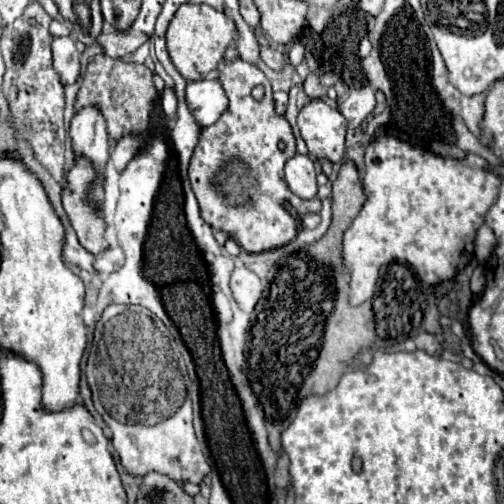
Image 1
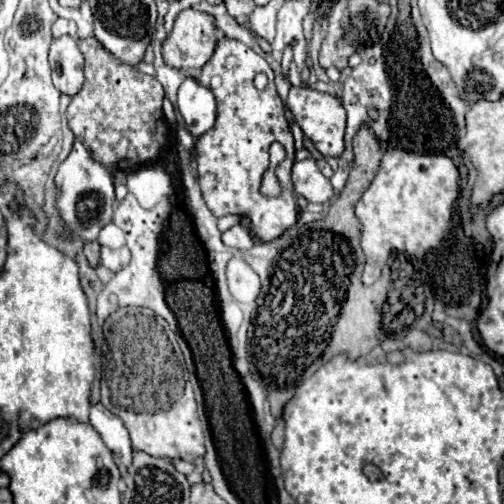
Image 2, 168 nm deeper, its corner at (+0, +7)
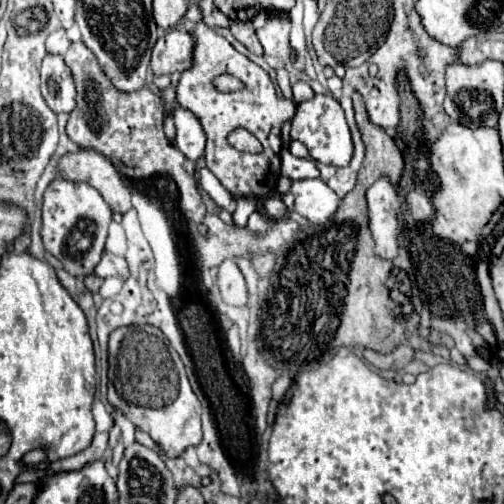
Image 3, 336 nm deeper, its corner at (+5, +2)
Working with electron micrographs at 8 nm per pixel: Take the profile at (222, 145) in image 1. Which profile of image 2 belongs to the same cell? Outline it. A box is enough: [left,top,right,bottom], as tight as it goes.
[196,39,298,241]

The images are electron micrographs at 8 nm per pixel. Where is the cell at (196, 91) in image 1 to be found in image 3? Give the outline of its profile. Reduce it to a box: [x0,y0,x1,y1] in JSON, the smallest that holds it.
[173,108,205,162]

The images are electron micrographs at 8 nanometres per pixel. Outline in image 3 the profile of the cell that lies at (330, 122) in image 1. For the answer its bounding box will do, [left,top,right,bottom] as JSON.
[291,94,353,166]

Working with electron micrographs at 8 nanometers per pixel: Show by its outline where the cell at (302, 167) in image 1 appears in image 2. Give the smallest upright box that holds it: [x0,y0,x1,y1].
[292,159,332,203]

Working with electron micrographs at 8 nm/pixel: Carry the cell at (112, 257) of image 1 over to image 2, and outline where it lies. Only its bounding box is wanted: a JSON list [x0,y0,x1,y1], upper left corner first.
[100,247,130,271]

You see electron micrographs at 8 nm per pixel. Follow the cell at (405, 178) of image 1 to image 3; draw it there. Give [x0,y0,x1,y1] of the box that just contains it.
[367,178,403,258]

